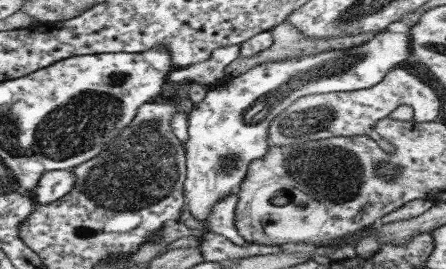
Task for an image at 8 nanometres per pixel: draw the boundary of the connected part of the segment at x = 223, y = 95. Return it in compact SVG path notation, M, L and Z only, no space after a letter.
M379 32L371 41L347 50L323 51L317 55L300 55L289 57L283 61L261 63L239 76L228 76L227 82L217 81L206 87L204 100L188 114L188 139L183 144L186 152L186 179L184 182L184 197L188 204L188 212L192 217L205 221L213 205L229 193L239 189L241 181L246 177L249 164L267 156L269 148L268 128L272 120L287 107L293 106L295 100L309 94L347 93L355 90L365 90L379 84L383 77L395 68L401 68L403 63L413 59L411 37L409 32Z

